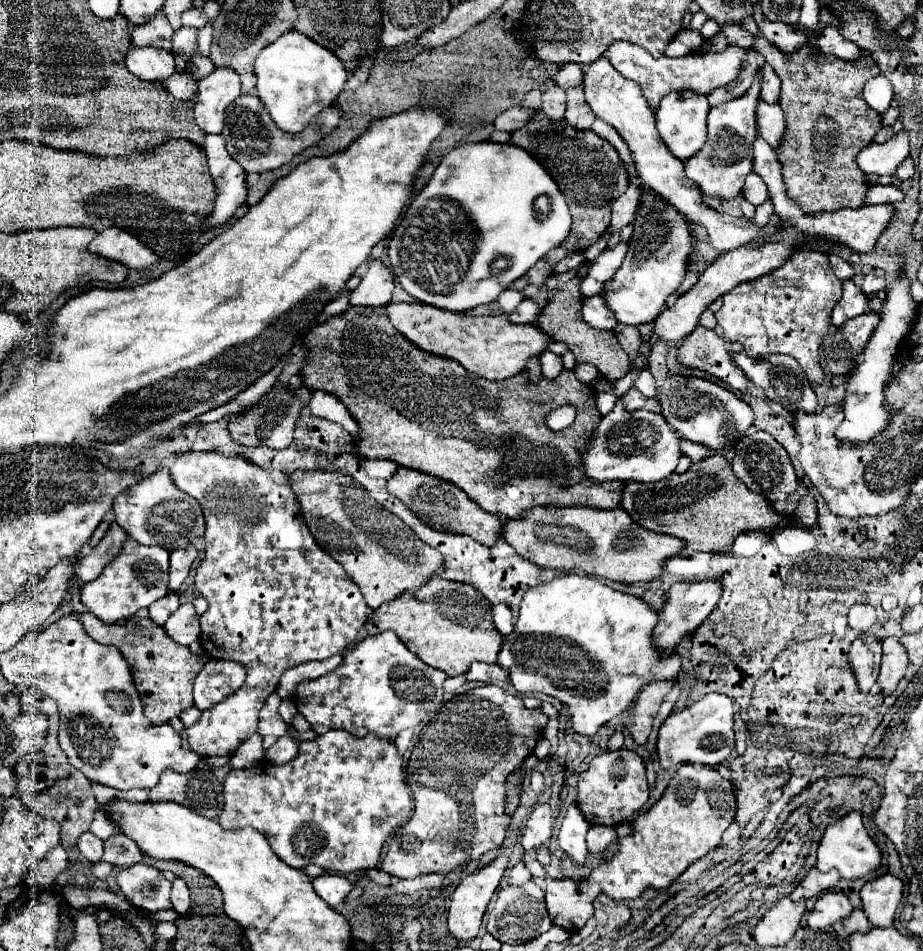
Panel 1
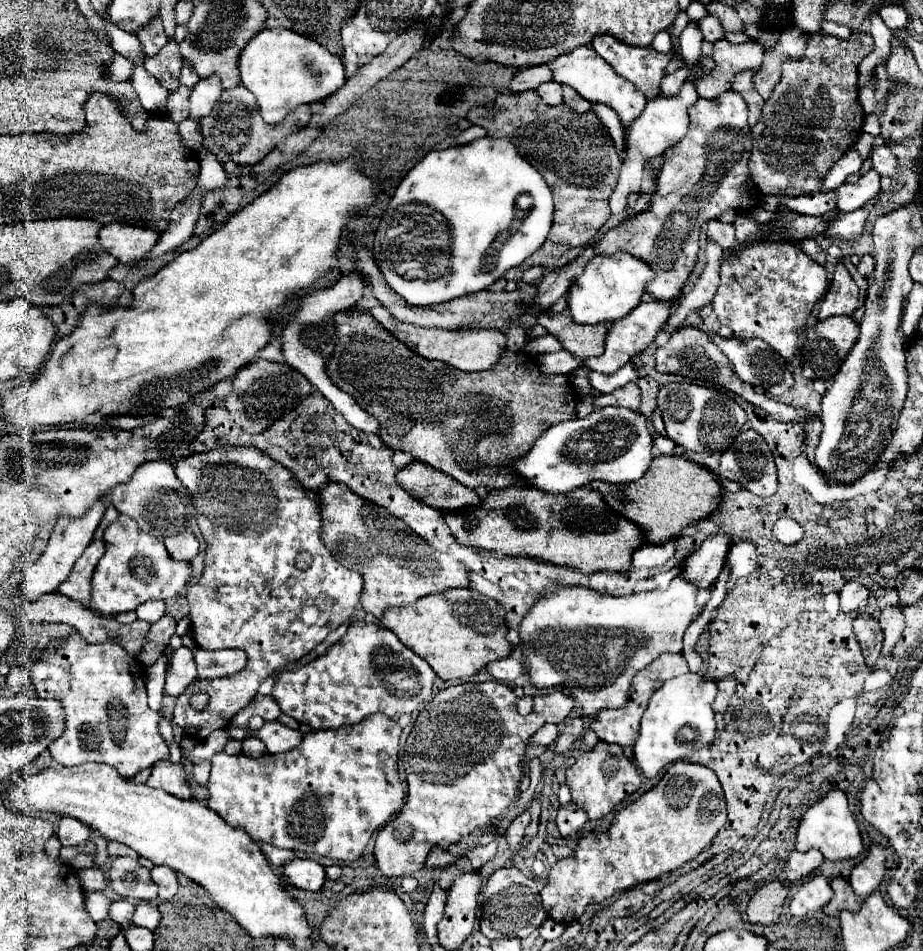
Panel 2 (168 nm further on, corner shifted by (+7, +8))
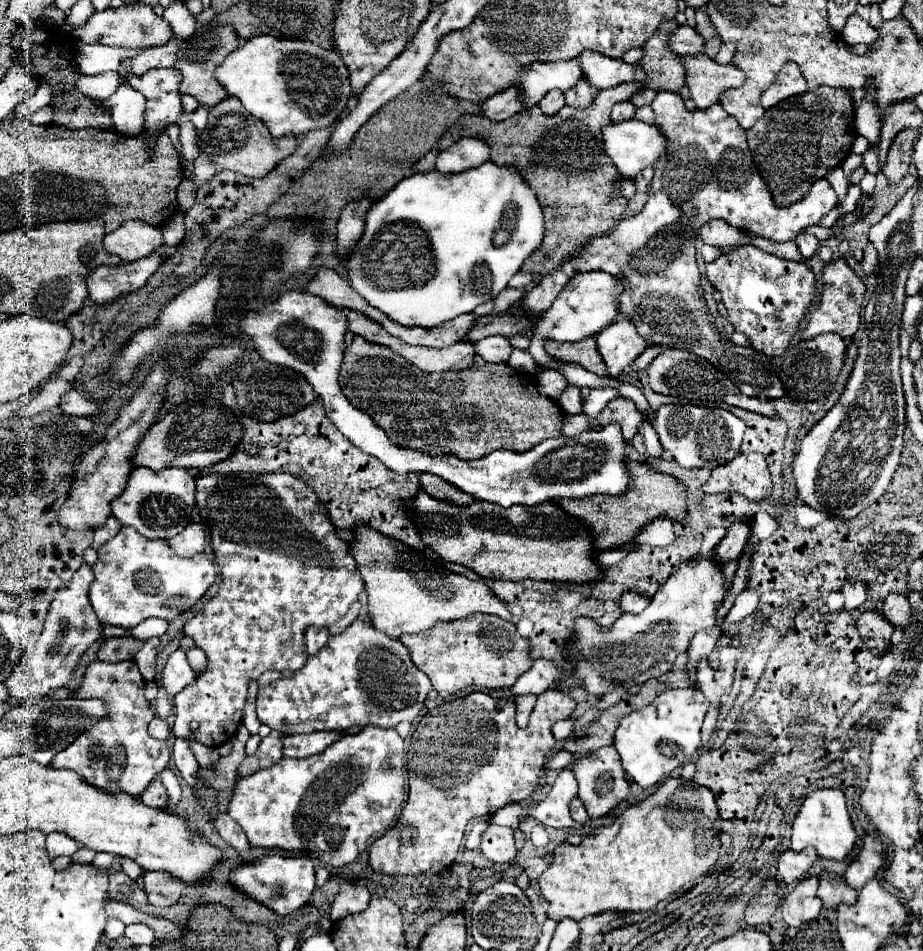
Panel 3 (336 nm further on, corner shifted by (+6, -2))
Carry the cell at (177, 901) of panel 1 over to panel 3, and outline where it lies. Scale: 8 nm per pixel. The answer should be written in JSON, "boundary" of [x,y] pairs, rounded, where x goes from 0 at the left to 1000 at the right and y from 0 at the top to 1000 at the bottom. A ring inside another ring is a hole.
{"boundary":[[[177,916],[157,918],[157,939],[161,943],[161,950],[168,954],[185,954],[194,945],[196,935],[198,935],[198,928],[190,926],[185,920]]]}

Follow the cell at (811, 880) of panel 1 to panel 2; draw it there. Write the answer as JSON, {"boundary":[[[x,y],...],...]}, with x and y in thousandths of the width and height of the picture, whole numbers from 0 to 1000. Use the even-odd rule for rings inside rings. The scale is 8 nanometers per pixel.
{"boundary":[[[878,893],[873,897],[867,895],[858,895],[852,903],[852,910],[847,914],[847,922],[854,926],[869,926],[873,924],[888,907],[893,905],[891,897],[886,897],[886,893]]]}

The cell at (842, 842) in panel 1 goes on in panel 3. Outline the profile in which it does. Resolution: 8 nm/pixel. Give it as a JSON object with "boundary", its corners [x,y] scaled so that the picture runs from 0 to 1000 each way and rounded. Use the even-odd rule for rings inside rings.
{"boundary":[[[889,830],[889,832],[879,834],[870,842],[870,846],[859,863],[859,878],[857,878],[857,893],[859,895],[870,895],[872,891],[883,891],[887,901],[913,905],[924,895],[926,884],[928,884],[928,876],[922,868],[922,859],[920,859],[920,853],[915,846],[913,832]]]}

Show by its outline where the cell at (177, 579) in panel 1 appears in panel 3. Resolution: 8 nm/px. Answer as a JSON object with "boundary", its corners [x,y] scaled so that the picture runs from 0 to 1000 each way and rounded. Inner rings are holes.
{"boundary":[[[211,550],[211,552],[203,554],[198,560],[190,563],[187,567],[183,567],[183,575],[194,586],[216,584],[222,577],[222,558],[218,556],[218,552]]]}

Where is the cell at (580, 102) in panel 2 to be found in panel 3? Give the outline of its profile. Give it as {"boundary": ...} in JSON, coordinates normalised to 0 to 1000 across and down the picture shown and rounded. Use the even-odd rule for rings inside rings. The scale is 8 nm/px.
{"boundary":[[[632,85],[625,91],[621,91],[619,96],[612,96],[612,106],[614,106],[614,110],[619,110],[623,115],[636,115],[638,108],[642,106],[640,89],[636,85]]]}

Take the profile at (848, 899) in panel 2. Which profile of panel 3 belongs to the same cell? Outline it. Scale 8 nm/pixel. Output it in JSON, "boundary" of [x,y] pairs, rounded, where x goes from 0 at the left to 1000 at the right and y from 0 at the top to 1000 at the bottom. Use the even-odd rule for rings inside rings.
{"boundary":[[[892,916],[887,920],[887,937],[885,943],[892,947],[894,956],[907,956],[911,950],[926,952],[928,937],[918,933],[913,922],[900,920],[900,916]]]}

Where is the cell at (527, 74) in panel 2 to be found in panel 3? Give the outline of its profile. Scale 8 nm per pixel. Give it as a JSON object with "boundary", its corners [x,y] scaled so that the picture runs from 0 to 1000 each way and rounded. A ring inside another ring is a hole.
{"boundary":[[[551,91],[523,108],[523,121],[534,127],[545,127],[569,115],[569,100],[562,91]]]}

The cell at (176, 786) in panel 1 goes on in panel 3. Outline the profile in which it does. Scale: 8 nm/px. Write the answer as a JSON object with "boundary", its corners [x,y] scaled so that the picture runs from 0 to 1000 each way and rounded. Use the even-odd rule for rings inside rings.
{"boundary":[[[166,819],[151,840],[153,840],[157,846],[161,846],[161,849],[174,849],[174,851],[177,851],[177,849],[181,846],[181,842],[183,842],[183,836],[181,836],[177,823],[174,823],[172,819]]]}

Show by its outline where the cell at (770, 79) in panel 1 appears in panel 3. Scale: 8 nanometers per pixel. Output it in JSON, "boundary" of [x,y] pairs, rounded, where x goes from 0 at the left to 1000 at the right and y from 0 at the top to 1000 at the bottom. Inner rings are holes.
{"boundary":[[[853,64],[848,68],[848,73],[842,77],[842,83],[827,96],[824,110],[829,115],[833,115],[840,108],[844,108],[857,100],[868,100],[870,96],[874,96],[874,85],[872,85],[866,68],[859,64]]]}

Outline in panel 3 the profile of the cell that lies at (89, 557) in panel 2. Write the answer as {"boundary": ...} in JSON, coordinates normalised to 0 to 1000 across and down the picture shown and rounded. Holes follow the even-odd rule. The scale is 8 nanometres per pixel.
{"boundary":[[[90,592],[77,607],[75,615],[64,617],[60,621],[47,666],[38,678],[36,689],[29,689],[27,699],[18,699],[12,712],[8,714],[12,739],[40,739],[55,725],[68,722],[77,712],[77,706],[83,701],[83,695],[92,687],[92,682],[109,670],[109,655],[96,634],[99,613],[101,613],[101,598],[99,594]]]}

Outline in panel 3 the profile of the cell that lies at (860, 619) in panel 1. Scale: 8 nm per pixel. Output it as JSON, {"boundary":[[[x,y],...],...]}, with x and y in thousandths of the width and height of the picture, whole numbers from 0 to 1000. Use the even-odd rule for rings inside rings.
{"boundary":[[[926,611],[926,613],[918,613],[913,619],[911,619],[913,628],[915,628],[915,640],[918,642],[924,642],[924,640],[931,640],[937,630],[939,630],[939,619],[933,611]]]}

